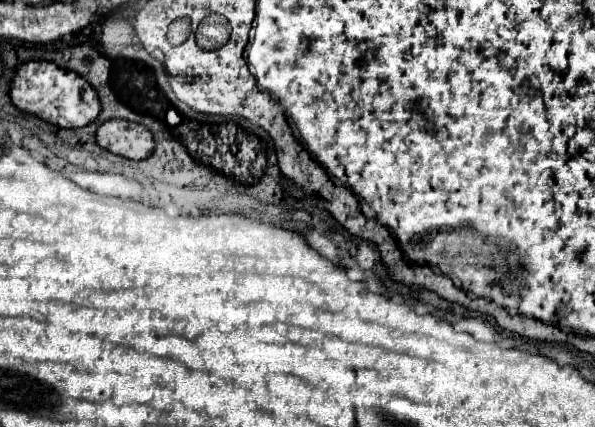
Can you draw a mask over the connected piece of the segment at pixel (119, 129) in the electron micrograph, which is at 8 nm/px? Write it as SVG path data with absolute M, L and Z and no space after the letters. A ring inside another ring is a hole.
M120 118L106 120L98 128L96 144L106 148L112 154L118 154L130 160L148 158L154 150L154 140L152 140L152 134L146 130L146 126L120 120ZM132 152L142 152L142 154L132 154Z

